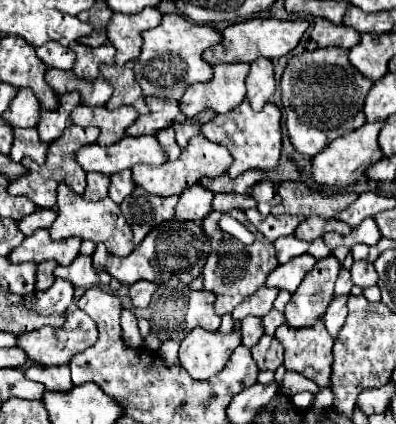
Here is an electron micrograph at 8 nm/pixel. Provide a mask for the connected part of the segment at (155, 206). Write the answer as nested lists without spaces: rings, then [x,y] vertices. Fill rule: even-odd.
[[[136,188],[124,202],[120,204],[120,210],[130,224],[134,232],[134,244],[142,242],[142,238],[158,224],[174,218],[174,206],[178,202],[178,196],[158,198],[146,194],[142,188]]]

